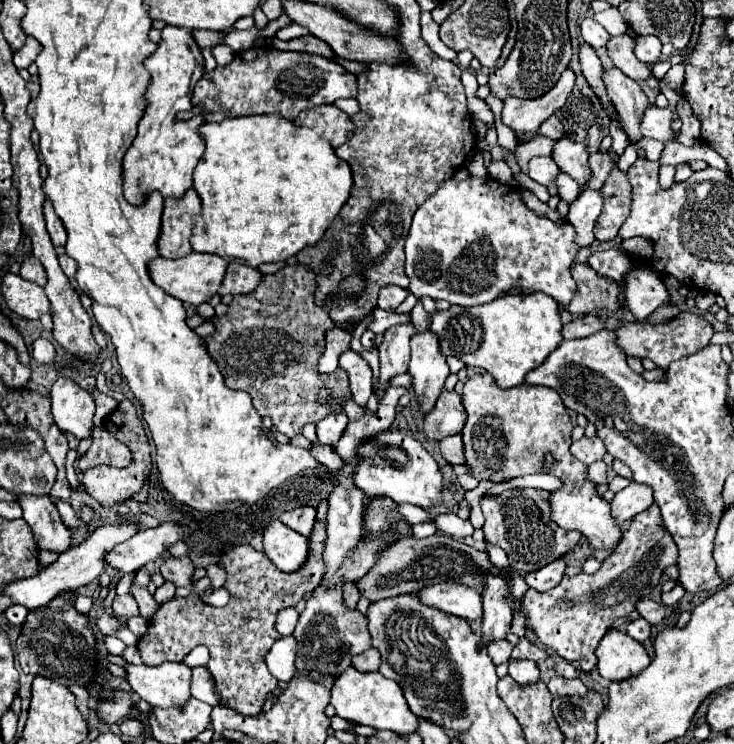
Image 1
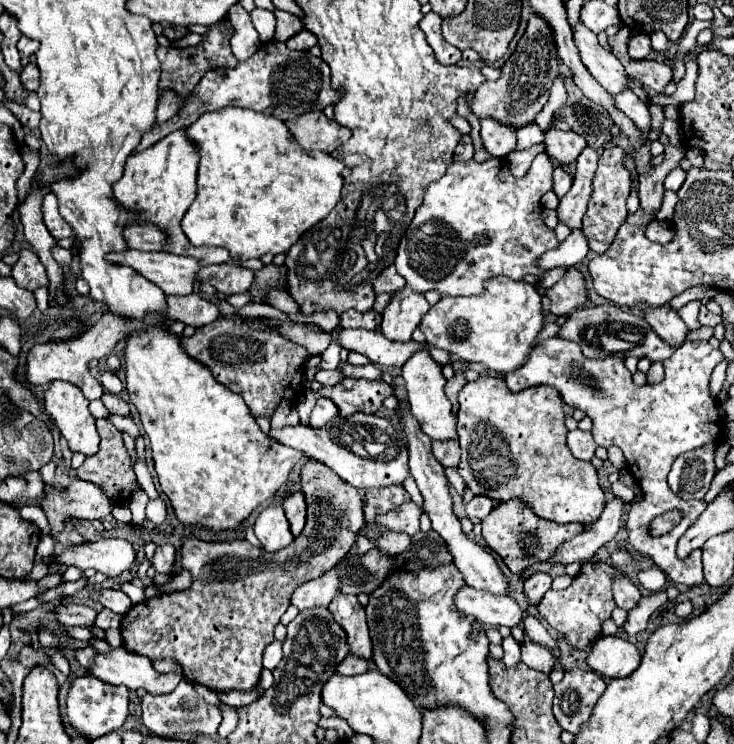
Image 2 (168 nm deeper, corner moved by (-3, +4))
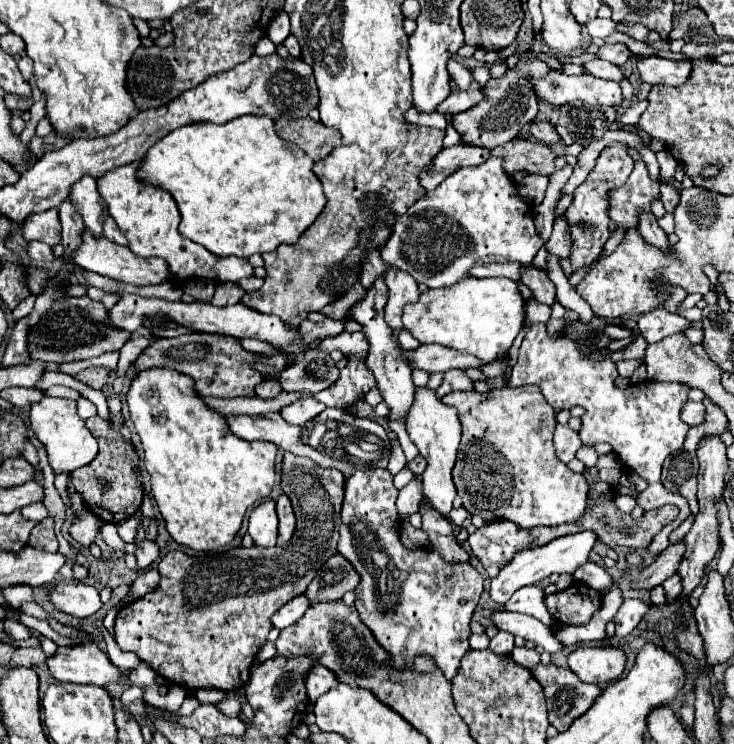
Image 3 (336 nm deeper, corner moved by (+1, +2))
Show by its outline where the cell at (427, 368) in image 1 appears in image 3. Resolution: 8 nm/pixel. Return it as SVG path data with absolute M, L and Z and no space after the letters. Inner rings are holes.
M420 386L414 392L414 406L410 410L410 422L406 422L406 430L412 438L412 442L418 446L420 454L428 460L428 468L422 474L422 490L424 500L434 506L438 512L448 516L452 510L452 502L456 498L456 486L452 482L452 466L456 460L456 450L460 442L460 420L458 410L446 406L434 390Z

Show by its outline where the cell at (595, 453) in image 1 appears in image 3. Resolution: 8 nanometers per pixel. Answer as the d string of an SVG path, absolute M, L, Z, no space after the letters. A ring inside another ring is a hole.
M558 424L556 432L554 432L554 446L556 446L558 458L568 464L576 456L576 452L580 450L582 442L580 442L578 432L574 432L570 426Z

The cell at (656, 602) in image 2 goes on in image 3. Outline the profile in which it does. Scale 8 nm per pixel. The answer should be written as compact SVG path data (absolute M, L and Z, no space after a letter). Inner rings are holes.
M628 598L624 600L624 604L620 606L620 610L614 616L616 622L616 636L624 638L628 636L644 618L644 614L650 610L650 604L646 604L640 598Z

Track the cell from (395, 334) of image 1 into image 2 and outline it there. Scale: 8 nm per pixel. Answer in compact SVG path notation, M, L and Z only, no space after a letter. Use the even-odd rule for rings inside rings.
M408 284L402 290L394 292L382 312L382 334L388 340L412 340L414 328L426 314L426 304L428 300L424 298L424 294L414 292Z

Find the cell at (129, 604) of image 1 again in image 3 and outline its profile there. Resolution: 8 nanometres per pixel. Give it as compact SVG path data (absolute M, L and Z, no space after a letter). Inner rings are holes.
M58 584L52 592L50 592L52 602L68 612L74 614L78 618L86 618L96 614L102 608L102 600L100 600L100 592L94 586L88 584Z

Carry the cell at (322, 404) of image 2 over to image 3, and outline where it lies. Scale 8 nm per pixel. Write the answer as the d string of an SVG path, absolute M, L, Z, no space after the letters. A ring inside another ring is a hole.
M300 398L298 402L286 406L280 410L282 418L290 424L306 424L310 420L314 420L326 406L322 406L320 402L314 402L314 398Z

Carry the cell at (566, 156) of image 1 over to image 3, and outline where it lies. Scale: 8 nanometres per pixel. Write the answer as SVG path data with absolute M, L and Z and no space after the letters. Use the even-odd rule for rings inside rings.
M536 120L536 122L532 122L530 134L532 134L538 142L546 142L548 146L554 146L554 144L560 142L560 136L558 136L556 128L554 128L550 122L546 122L546 120Z

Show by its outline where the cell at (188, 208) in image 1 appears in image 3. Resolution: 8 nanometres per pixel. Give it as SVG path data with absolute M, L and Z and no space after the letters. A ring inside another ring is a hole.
M106 218L106 222L104 222L104 236L108 238L108 240L112 240L112 242L116 242L116 244L128 244L128 238L126 236L122 236L122 230L118 228L118 224L114 222L114 218Z

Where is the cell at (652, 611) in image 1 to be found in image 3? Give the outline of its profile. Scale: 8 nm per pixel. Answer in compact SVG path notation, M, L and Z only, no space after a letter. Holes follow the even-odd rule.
M588 562L586 566L578 568L576 574L574 574L574 580L586 582L594 590L612 590L614 584L616 584L616 580L608 574L608 570L594 564L594 562Z

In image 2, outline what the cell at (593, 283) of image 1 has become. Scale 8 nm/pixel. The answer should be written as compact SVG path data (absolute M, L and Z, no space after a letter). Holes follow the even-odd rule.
M568 268L564 278L546 290L546 296L550 298L550 312L554 316L572 314L588 302L586 280L576 268Z

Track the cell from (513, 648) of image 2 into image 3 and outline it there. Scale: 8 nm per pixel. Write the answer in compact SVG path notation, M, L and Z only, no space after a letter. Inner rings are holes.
M498 632L492 640L490 640L490 650L494 654L510 654L514 648L514 636L510 632Z

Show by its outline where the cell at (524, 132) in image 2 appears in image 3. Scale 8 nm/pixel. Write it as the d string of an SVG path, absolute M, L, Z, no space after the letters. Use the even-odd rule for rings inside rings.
M488 158L486 164L466 166L450 174L438 188L426 192L402 214L394 226L394 234L382 250L382 260L402 272L408 272L418 284L430 288L450 288L470 276L472 266L494 262L530 264L544 240L538 236L532 218L532 204L518 194L518 186L504 172L504 158Z

